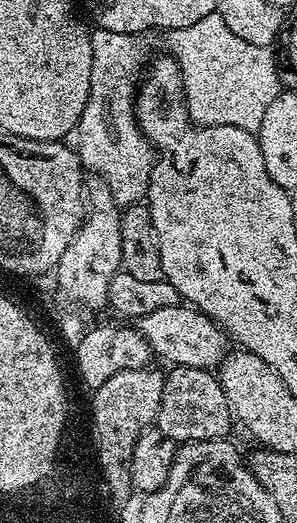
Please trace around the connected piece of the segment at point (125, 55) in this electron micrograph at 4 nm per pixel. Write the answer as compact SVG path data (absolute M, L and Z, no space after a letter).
M96 28L91 33L93 71L89 75L89 99L77 126L80 161L102 178L120 207L140 204L146 198L157 160L152 142L139 130L139 122L135 120L135 95L149 61L143 41L142 36L108 29Z

